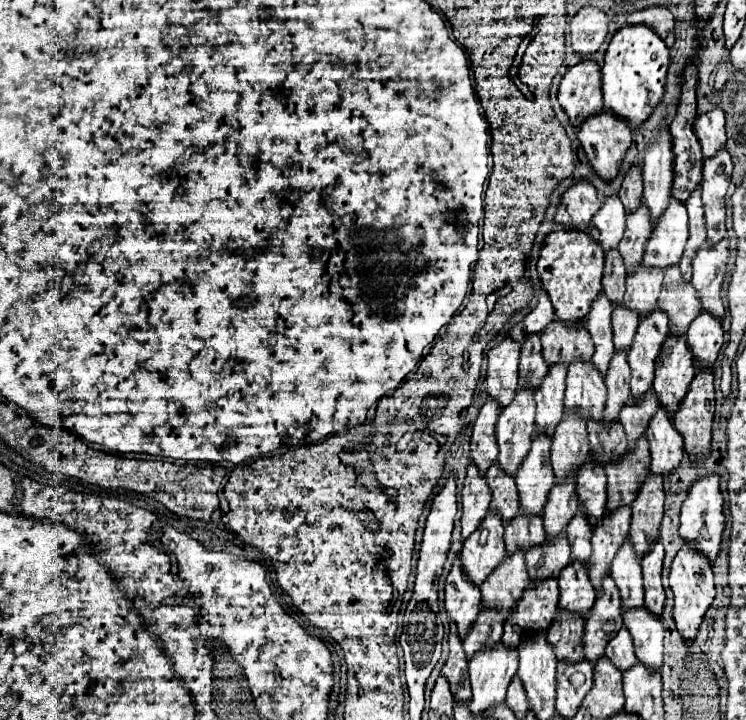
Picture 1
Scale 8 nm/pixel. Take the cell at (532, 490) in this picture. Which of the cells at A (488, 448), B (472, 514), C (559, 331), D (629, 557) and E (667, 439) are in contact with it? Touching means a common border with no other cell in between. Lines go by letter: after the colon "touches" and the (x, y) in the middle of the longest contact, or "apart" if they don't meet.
A: apart
B: apart
C: apart
D: apart
E: apart

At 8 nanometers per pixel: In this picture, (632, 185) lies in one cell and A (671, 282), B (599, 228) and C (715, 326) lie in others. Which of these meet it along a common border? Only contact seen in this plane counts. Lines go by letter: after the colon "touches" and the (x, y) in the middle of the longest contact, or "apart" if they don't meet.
A: apart
B: touches (621, 203)
C: apart

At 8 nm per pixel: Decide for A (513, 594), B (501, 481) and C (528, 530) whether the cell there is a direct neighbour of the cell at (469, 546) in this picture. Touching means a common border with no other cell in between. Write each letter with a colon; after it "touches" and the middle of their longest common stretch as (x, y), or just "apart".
A: touches (493, 570)
B: touches (497, 515)
C: touches (503, 538)

